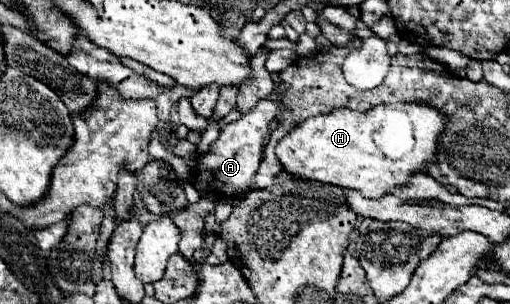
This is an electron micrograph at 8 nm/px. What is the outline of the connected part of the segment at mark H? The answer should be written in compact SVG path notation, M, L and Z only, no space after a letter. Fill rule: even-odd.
M420 102L380 104L368 112L336 108L330 114L306 118L304 122L296 124L282 140L278 140L274 152L282 168L294 178L318 180L340 188L352 188L362 192L362 196L378 198L378 196L386 196L390 188L404 186L410 176L414 176L424 168L426 162L434 160L438 138L440 132L444 130L444 124L446 124L444 114Z

